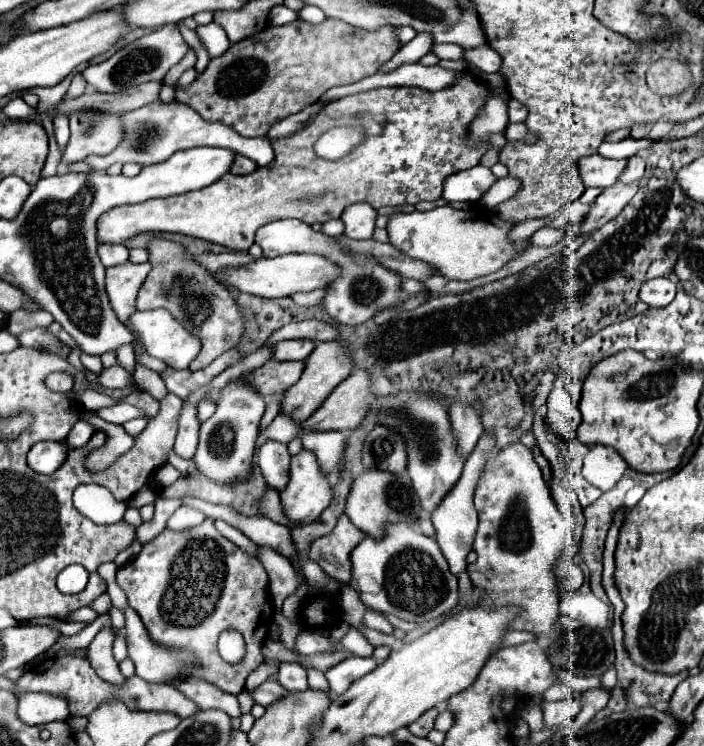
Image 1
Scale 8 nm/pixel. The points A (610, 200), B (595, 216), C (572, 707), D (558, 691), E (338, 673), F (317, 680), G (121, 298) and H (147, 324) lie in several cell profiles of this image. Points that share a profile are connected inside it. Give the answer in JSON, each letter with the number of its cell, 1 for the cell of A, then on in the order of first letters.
{"A":1,"B":1,"C":2,"D":3,"E":4,"F":5,"G":6,"H":7}

